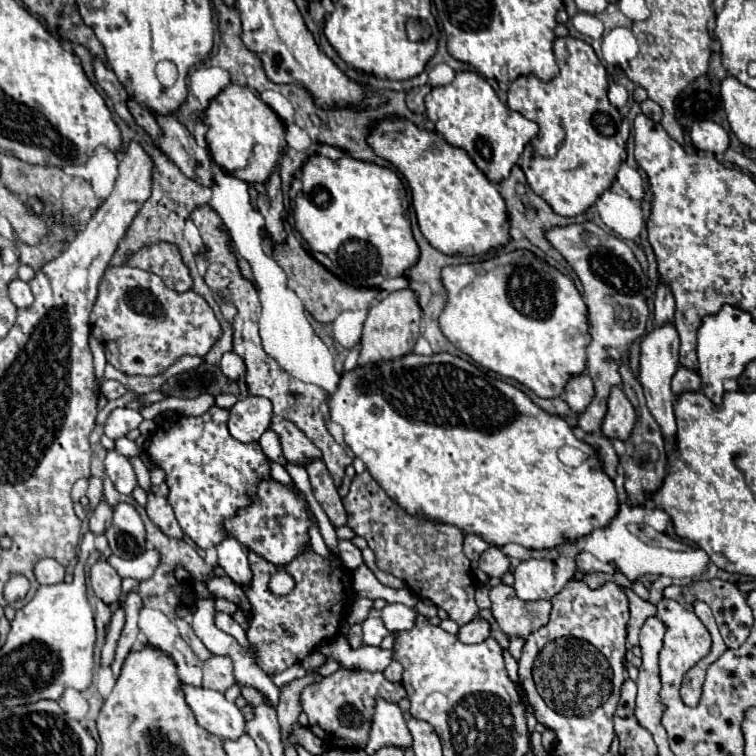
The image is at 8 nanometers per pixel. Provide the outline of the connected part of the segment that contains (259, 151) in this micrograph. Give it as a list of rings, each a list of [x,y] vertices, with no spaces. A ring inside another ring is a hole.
[[[230,84],[224,88],[206,108],[208,122],[208,148],[212,160],[224,168],[226,174],[236,176],[250,184],[268,182],[272,170],[278,168],[280,158],[286,154],[286,130],[280,116],[268,108],[256,94],[252,94],[246,86]]]

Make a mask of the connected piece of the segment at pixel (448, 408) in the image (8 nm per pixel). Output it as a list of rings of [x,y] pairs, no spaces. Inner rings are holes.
[[[408,354],[400,360],[382,362],[374,368],[356,368],[354,372],[344,372],[340,378],[338,392],[330,396],[328,406],[332,412],[330,420],[344,428],[344,440],[352,448],[354,456],[366,464],[372,478],[384,488],[384,492],[394,502],[398,502],[404,510],[408,510],[408,514],[416,514],[416,518],[420,518],[420,520],[434,520],[434,522],[458,526],[464,534],[476,534],[476,536],[484,538],[488,544],[498,546],[498,548],[514,542],[528,550],[546,550],[546,548],[562,546],[566,540],[576,542],[598,528],[606,528],[618,514],[618,492],[616,492],[612,478],[608,478],[608,474],[604,474],[604,468],[602,468],[602,462],[598,460],[596,450],[592,446],[588,446],[586,442],[580,442],[572,434],[572,428],[566,424],[566,420],[544,412],[522,390],[514,388],[508,382],[488,376],[484,370],[480,370],[478,366],[466,362],[458,356],[452,356],[452,354],[432,354],[432,356]],[[564,446],[578,448],[580,452],[586,454],[586,460],[582,464],[578,464],[576,468],[566,466],[558,458],[558,450]]]

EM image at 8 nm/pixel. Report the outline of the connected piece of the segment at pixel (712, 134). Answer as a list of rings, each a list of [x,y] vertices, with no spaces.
[[[700,120],[700,122],[692,124],[690,138],[698,150],[706,150],[712,154],[724,152],[728,148],[728,142],[730,142],[728,132],[712,120]]]

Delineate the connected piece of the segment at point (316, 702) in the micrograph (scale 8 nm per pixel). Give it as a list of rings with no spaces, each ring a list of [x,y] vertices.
[[[340,668],[332,676],[326,676],[322,682],[306,686],[300,694],[300,702],[302,710],[310,720],[308,724],[310,730],[318,738],[322,738],[326,746],[364,748],[368,742],[368,730],[372,726],[376,698],[392,700],[394,704],[398,704],[404,696],[406,696],[404,686],[398,682],[388,682],[382,672]]]

